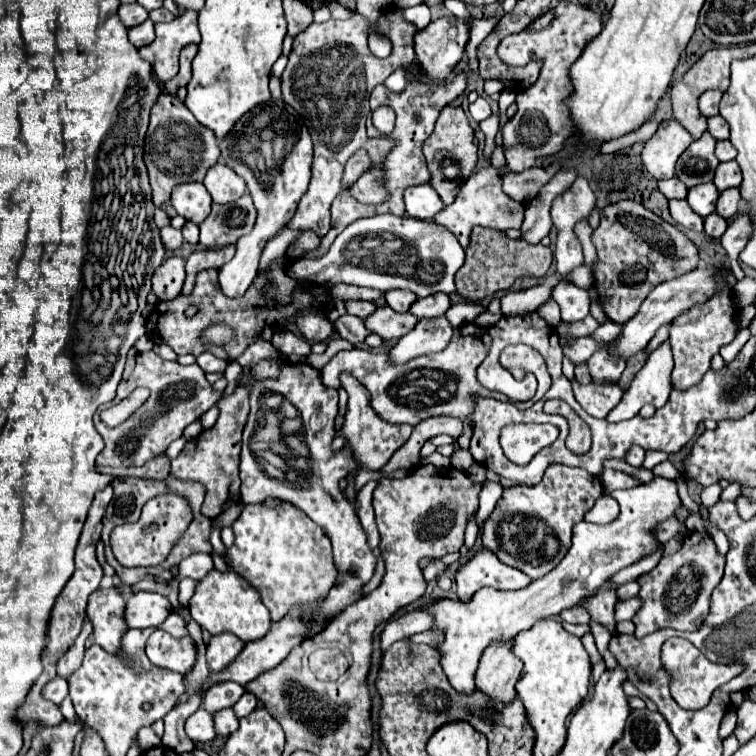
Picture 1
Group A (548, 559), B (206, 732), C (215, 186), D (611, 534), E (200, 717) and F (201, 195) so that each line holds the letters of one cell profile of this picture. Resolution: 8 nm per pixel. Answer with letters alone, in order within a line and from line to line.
A
B E
C
D
F

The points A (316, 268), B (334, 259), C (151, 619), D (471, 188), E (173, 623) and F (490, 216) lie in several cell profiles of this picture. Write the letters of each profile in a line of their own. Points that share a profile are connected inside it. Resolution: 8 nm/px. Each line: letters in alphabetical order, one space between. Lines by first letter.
A B
C
D F
E

